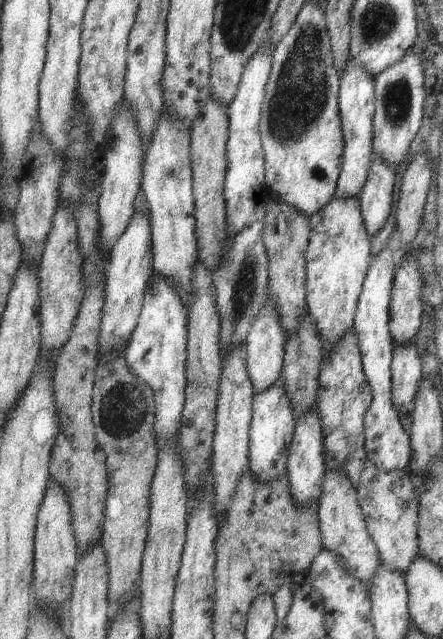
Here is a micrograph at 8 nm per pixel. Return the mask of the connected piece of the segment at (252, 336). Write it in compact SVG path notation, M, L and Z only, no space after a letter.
M267 296L267 302L245 342L247 365L255 395L279 382L284 366L285 342L286 332L281 329L277 311Z

